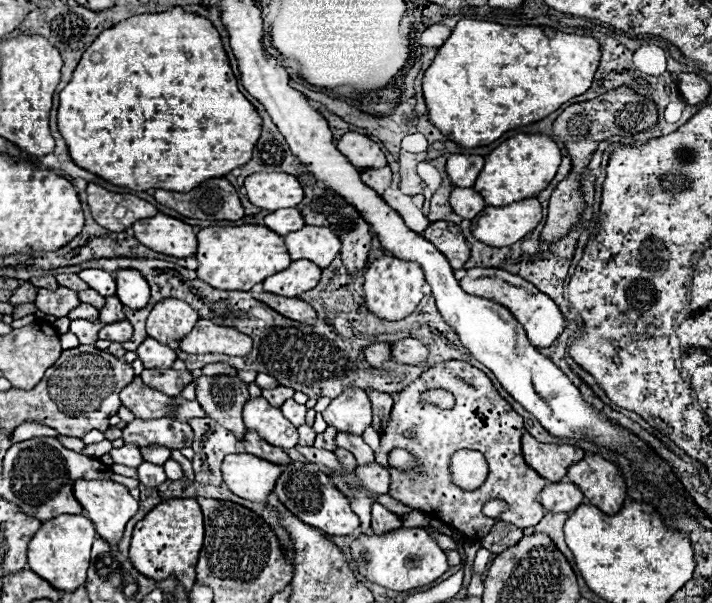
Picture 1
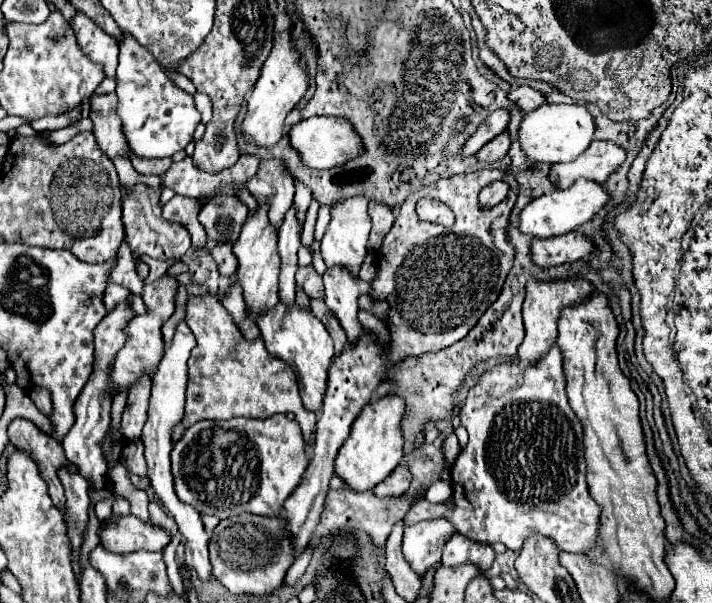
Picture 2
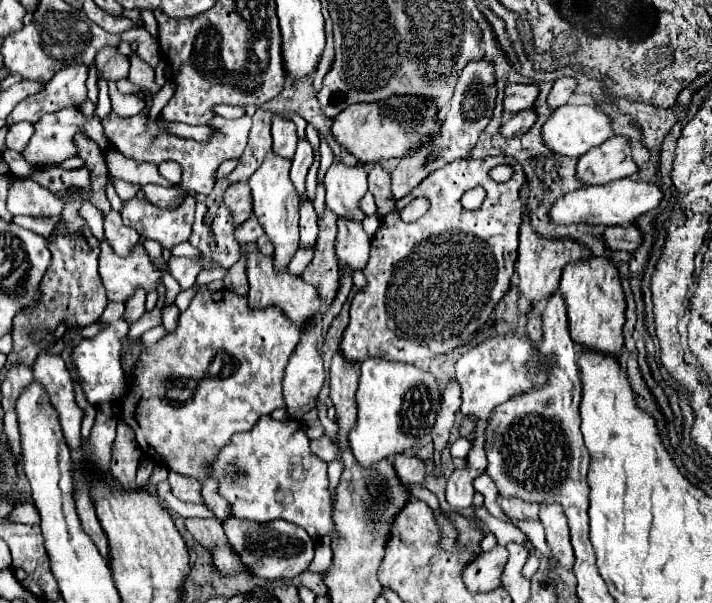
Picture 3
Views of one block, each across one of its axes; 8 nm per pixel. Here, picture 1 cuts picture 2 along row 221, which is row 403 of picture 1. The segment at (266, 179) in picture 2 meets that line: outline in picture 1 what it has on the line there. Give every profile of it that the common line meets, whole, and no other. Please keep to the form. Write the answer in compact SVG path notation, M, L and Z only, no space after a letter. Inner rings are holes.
M276 386L276 388L272 388L272 390L262 390L262 398L266 398L272 406L280 406L280 404L284 404L284 400L288 400L288 398L292 398L292 394L294 394L294 390L292 388L282 388L282 386Z

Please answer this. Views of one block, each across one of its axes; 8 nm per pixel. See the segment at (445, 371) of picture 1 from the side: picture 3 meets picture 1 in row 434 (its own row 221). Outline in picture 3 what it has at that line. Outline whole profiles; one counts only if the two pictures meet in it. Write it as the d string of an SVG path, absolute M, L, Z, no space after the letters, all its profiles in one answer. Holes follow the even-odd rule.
M488 156L484 160L460 158L426 176L406 198L398 200L396 208L390 216L382 218L380 228L372 236L370 260L364 268L366 288L352 298L350 324L344 330L340 344L342 354L348 360L360 362L378 356L384 360L422 364L428 358L452 352L458 344L464 344L468 336L482 328L510 288L510 278L518 258L518 230L522 222L520 190L524 184L524 170L512 156ZM498 164L510 164L514 168L514 176L504 184L498 184L488 176L488 170ZM474 186L484 186L488 194L484 206L470 212L462 208L460 198ZM418 196L428 198L430 208L422 218L408 224L400 218L400 210Z

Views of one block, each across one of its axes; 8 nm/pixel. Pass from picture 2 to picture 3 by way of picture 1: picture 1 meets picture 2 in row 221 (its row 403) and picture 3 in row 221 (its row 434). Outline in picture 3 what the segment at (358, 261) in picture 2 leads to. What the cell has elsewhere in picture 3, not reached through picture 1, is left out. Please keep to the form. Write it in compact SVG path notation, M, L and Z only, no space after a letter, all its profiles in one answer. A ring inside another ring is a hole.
M334 156L324 176L326 206L338 216L362 222L364 214L360 210L360 200L368 190L366 176L368 172L362 162L350 162L348 166L344 156Z

